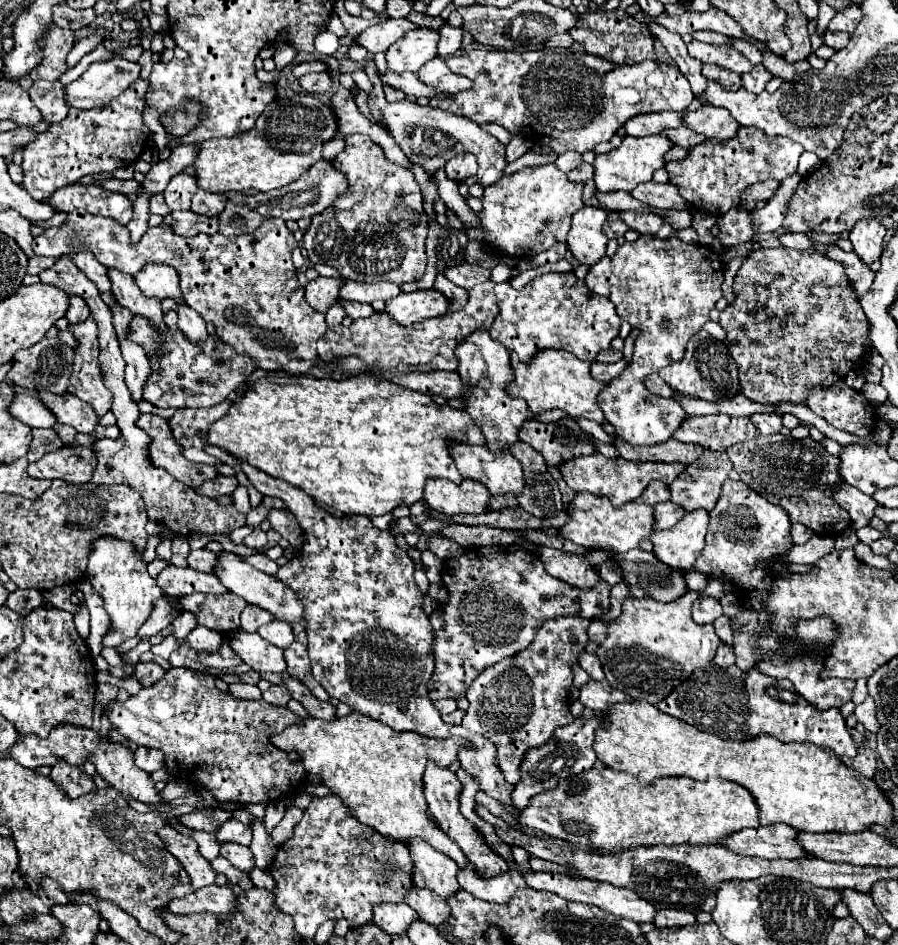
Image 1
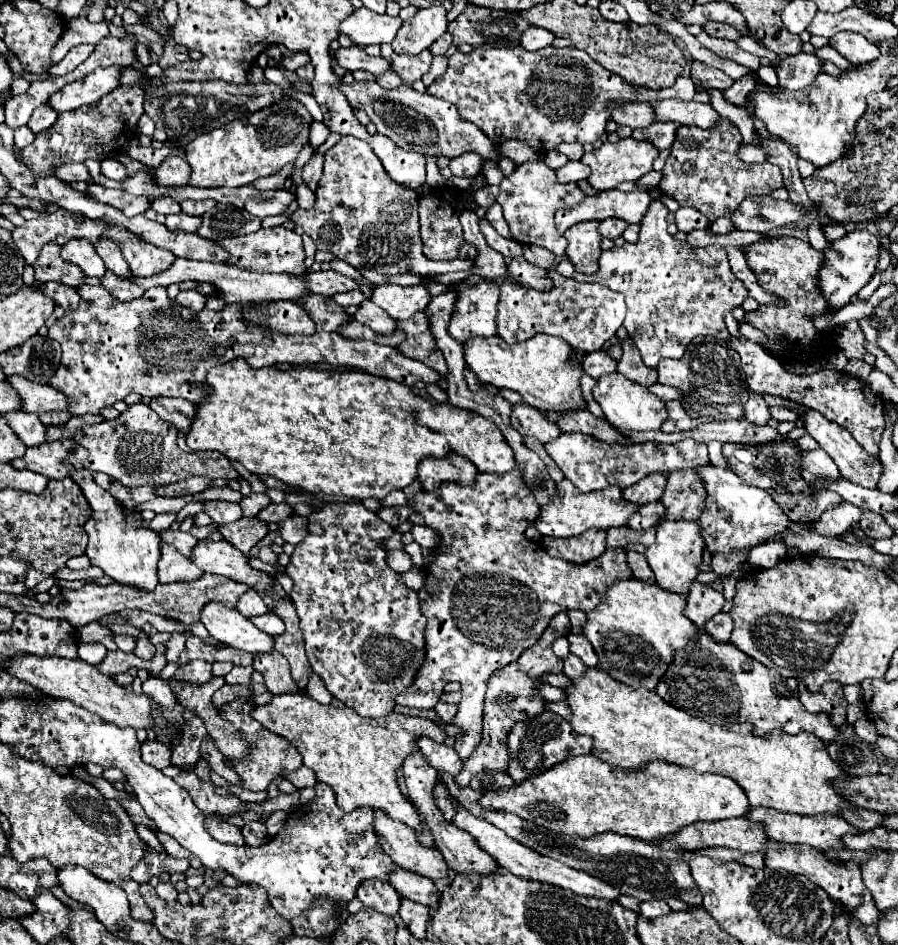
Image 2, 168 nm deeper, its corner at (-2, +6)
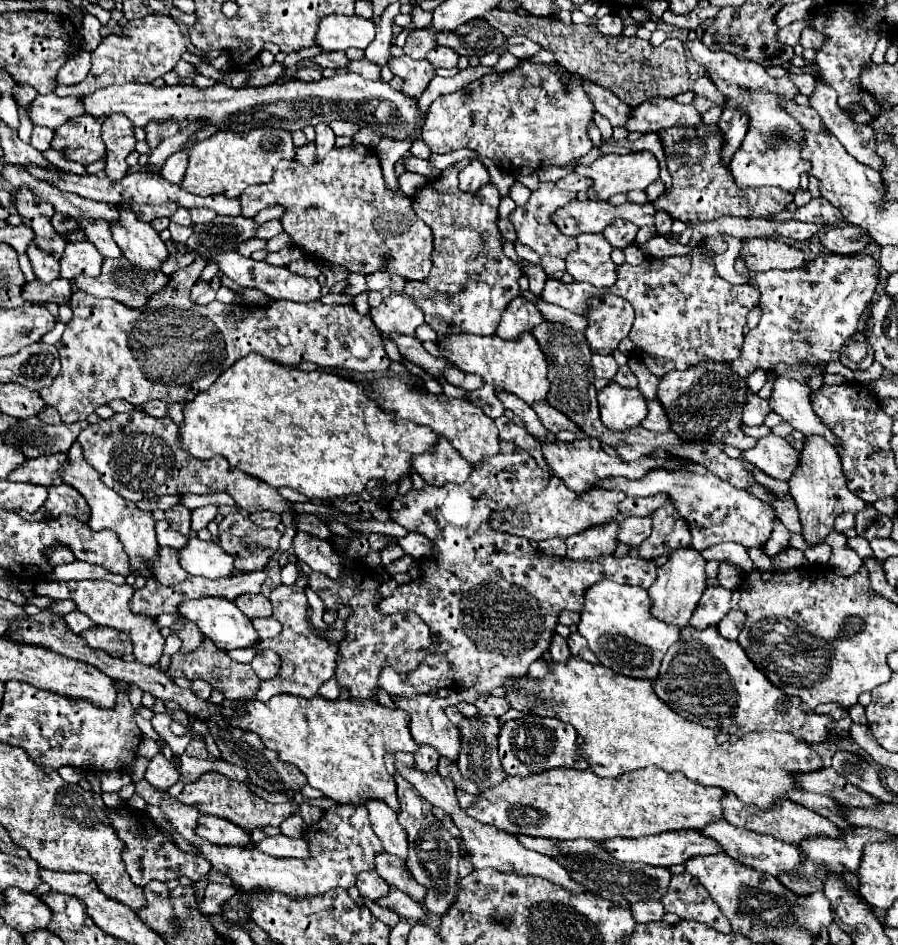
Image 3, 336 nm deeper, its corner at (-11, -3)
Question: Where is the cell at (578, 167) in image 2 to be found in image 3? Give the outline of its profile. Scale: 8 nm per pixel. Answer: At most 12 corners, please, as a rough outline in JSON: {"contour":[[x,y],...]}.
{"contour":[[578,173],[562,177],[556,187],[566,191],[588,191],[592,179]]}

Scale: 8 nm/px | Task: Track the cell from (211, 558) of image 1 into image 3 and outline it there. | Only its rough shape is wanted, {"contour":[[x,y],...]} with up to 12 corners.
{"contour":[[166,521],[156,523],[160,547],[184,549],[188,537]]}

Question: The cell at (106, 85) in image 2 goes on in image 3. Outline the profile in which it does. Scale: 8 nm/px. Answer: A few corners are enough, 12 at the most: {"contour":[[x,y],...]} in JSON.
{"contour":[[38,95],[32,123],[56,129],[84,115],[84,97]]}

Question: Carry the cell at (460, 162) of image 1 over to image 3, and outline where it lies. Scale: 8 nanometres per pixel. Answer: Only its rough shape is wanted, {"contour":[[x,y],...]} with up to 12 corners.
{"contour":[[474,159],[460,171],[460,189],[478,191],[490,183],[488,169]]}

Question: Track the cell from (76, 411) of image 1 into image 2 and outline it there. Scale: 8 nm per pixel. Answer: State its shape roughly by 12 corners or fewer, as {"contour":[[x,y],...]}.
{"contour":[[7,376],[25,412],[67,410],[67,398],[47,384]]}

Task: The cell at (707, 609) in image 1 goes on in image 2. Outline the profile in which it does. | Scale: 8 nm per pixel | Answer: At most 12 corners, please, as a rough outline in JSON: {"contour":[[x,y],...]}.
{"contour":[[693,582],[683,614],[697,628],[723,608],[719,590]]}

